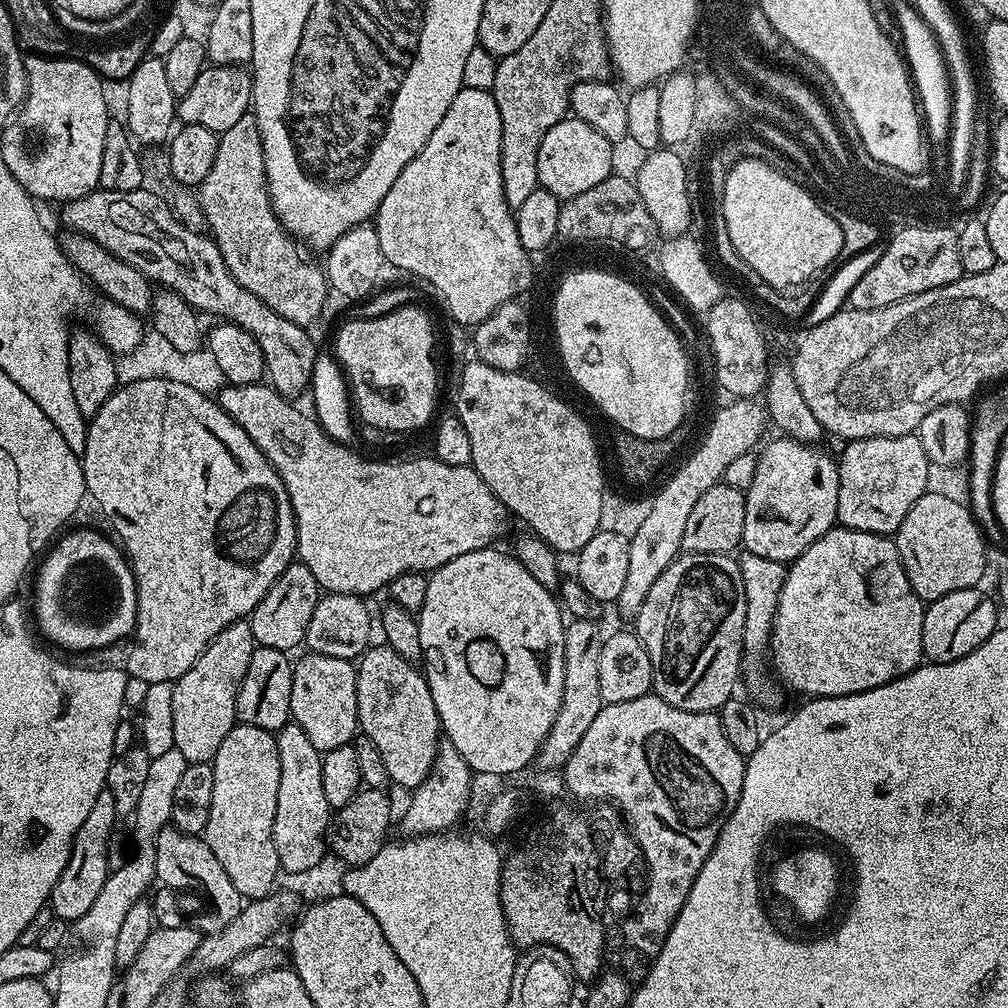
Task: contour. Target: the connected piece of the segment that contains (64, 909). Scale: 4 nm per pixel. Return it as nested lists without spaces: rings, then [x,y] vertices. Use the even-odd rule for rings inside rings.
[[[107,790],[100,792],[98,798],[94,798],[94,806],[90,806],[90,814],[86,814],[86,822],[78,826],[78,834],[74,838],[70,858],[66,862],[66,870],[62,870],[62,878],[58,878],[52,891],[50,907],[55,919],[71,922],[82,918],[82,914],[86,914],[86,910],[94,906],[110,871],[108,863],[110,853],[114,850],[112,827],[116,823],[118,817],[114,806],[114,794]]]

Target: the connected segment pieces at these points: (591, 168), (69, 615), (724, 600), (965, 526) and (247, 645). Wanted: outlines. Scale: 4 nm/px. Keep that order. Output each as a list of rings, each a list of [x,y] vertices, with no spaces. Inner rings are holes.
[[[575,118],[560,120],[542,138],[542,146],[538,146],[538,178],[540,187],[550,190],[550,194],[559,196],[561,201],[571,196],[586,194],[598,182],[613,175],[612,152],[614,146],[594,126],[586,126],[586,122]]]
[[[96,532],[63,536],[39,561],[40,573],[36,576],[39,635],[44,635],[45,641],[53,640],[60,648],[73,648],[76,652],[104,648],[119,636],[131,637],[136,631],[136,576],[125,553],[111,539],[108,541]]]
[[[684,552],[677,556],[675,562],[666,566],[646,594],[646,602],[642,602],[642,610],[634,617],[634,631],[640,637],[640,641],[646,646],[650,654],[650,666],[652,667],[652,687],[655,695],[661,696],[670,706],[678,706],[678,710],[690,710],[691,712],[716,712],[728,700],[733,699],[736,688],[736,680],[742,676],[742,657],[744,654],[744,627],[746,626],[746,590],[742,586],[742,570],[739,559],[728,554],[698,554],[697,552]]]
[[[935,490],[925,492],[922,498],[918,498],[918,502],[914,502],[914,506],[910,506],[910,514],[902,518],[902,526],[894,534],[894,539],[900,561],[906,570],[906,578],[920,600],[931,602],[954,590],[977,587],[983,567],[986,566],[988,548],[986,537],[980,531],[980,525],[976,523],[971,507],[965,501],[963,504],[962,501],[955,500],[944,492]]]
[[[247,619],[234,622],[223,628],[208,643],[206,650],[174,681],[173,686],[173,722],[174,748],[186,758],[189,764],[206,764],[218,754],[218,746],[222,746],[226,734],[238,722],[236,719],[236,703],[238,690],[242,686],[242,678],[246,678],[246,670],[250,667],[250,658],[258,647],[252,625]]]

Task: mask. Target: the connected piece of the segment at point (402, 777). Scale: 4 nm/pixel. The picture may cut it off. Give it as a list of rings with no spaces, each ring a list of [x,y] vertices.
[[[387,646],[369,647],[356,664],[356,693],[358,694],[359,731],[378,746],[378,754],[382,754],[382,763],[386,766],[386,774],[393,785],[411,790],[428,776],[432,763],[440,753],[442,729],[438,710],[434,706],[434,698],[430,694],[428,679],[415,663],[403,660],[393,648]]]

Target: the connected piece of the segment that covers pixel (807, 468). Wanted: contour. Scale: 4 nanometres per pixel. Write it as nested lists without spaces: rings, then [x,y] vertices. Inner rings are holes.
[[[780,438],[784,440],[776,440],[773,444],[765,443],[763,445],[764,453],[759,453],[758,470],[755,471],[754,482],[750,482],[748,491],[744,497],[746,502],[746,530],[744,531],[743,551],[750,554],[758,554],[758,558],[770,558],[787,565],[789,562],[796,560],[808,549],[814,542],[818,542],[818,538],[822,538],[836,524],[836,511],[838,510],[838,470],[836,469],[837,461],[832,460],[824,452],[819,452],[819,447],[811,444],[805,444],[799,438]]]

